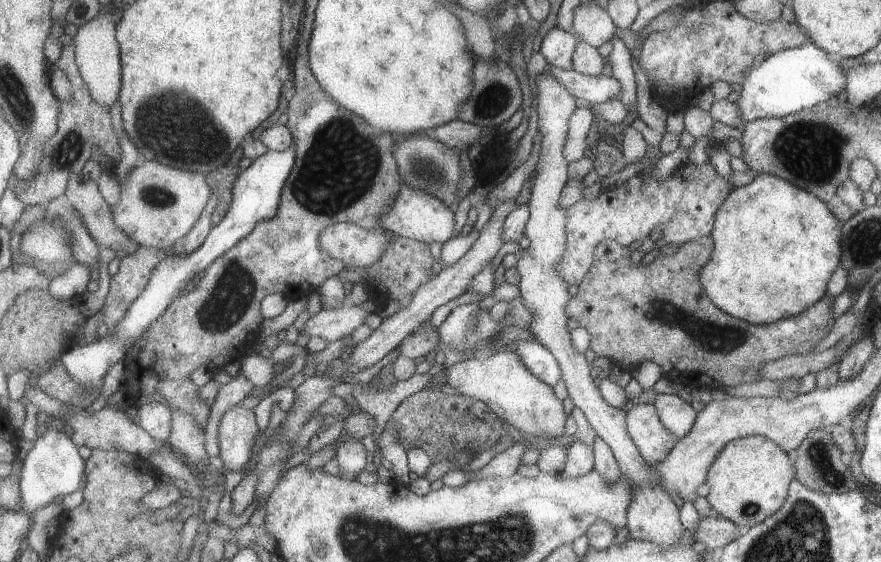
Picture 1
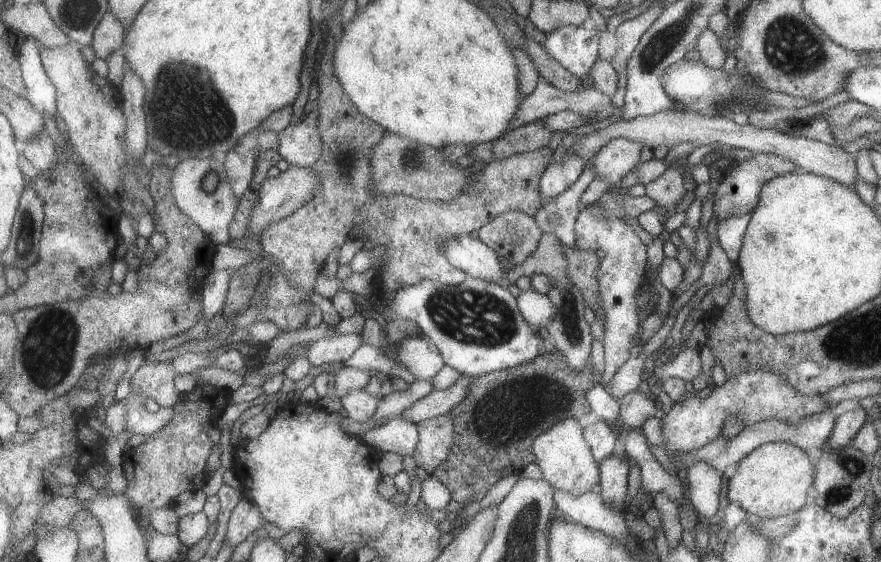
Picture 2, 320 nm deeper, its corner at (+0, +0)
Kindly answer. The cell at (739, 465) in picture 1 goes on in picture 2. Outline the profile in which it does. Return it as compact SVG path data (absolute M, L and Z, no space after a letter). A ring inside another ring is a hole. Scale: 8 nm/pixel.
M785 441L760 444L737 463L737 469L727 484L726 498L736 502L753 519L770 519L796 513L805 504L807 488L812 486L813 466L807 454Z

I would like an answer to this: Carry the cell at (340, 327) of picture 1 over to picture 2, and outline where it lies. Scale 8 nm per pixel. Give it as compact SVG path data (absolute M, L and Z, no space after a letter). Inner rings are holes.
M362 333L336 334L332 338L324 338L311 343L306 358L312 366L331 365L331 362L349 360L363 343L364 335Z

